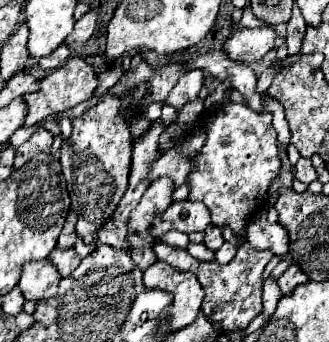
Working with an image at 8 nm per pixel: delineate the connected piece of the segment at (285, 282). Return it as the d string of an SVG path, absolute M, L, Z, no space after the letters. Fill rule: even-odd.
M292 263L292 265L280 275L280 279L278 279L278 287L280 287L282 295L292 295L294 287L300 285L300 283L306 283L306 281L308 281L308 275L302 273L298 265Z

